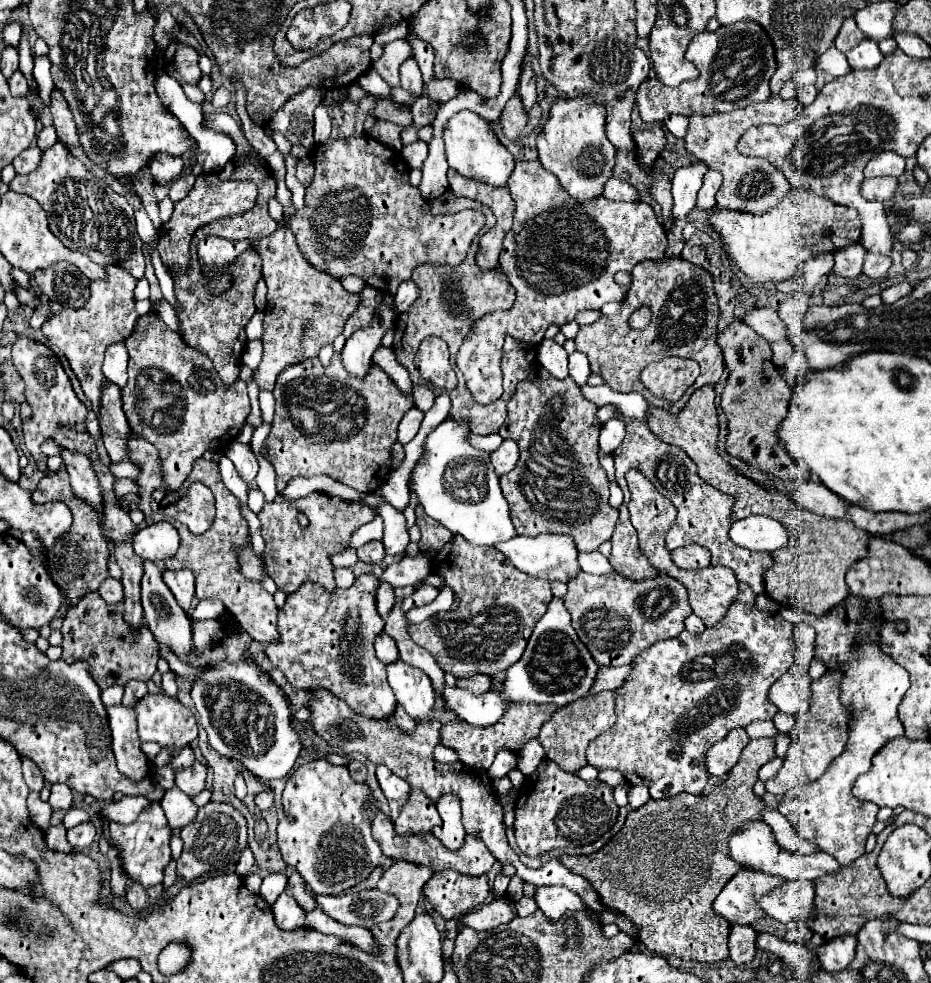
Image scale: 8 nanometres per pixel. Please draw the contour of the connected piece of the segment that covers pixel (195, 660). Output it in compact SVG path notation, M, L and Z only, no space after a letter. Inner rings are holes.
M210 644L202 652L196 652L196 646L192 646L186 662L202 670L192 680L190 696L208 734L208 744L260 780L286 778L302 750L302 738L292 724L290 702L284 690L274 682L262 680L266 672L254 660L240 658L238 662L228 662L220 644Z

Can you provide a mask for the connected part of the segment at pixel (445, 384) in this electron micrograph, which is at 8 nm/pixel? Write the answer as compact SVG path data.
M428 338L420 344L420 352L414 358L414 364L420 376L438 388L454 390L456 388L456 374L450 366L450 352L444 340Z

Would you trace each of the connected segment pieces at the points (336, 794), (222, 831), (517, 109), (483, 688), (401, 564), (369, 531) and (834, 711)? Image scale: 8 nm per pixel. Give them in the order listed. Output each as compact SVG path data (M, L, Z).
M324 758L302 764L286 780L282 804L286 820L278 824L278 848L284 862L298 870L310 892L332 894L332 896L342 894L344 890L366 880L370 872L380 864L382 852L380 846L372 840L370 832L370 822L376 812L376 808L370 802L370 788L366 784L354 782L346 766L336 766Z
M208 802L198 808L194 822L186 824L180 830L180 838L184 842L182 856L178 860L178 876L186 882L194 882L200 876L224 874L236 868L240 852L246 848L246 820L244 816L226 802Z
M512 96L512 98L508 100L508 104L504 106L502 114L500 114L502 132L504 132L510 140L516 140L518 134L524 130L526 122L528 122L528 114L522 110L520 96Z
M476 674L472 678L460 678L460 680L456 680L458 688L466 688L466 690L470 690L474 694L488 692L488 684L490 684L490 678L484 676L484 674Z
M418 554L414 558L404 556L386 568L382 572L382 576L378 578L378 582L388 582L392 588L412 586L418 580L426 578L428 574L430 574L430 564L422 554Z
M374 514L374 520L368 522L368 524L362 524L362 526L353 533L351 541L343 546L343 548L357 549L367 542L372 542L372 540L382 540L383 531L384 523L382 516L380 516L380 514Z
M826 670L826 674L820 680L812 682L810 708L808 712L796 716L796 724L790 732L790 746L788 746L784 764L778 770L778 774L766 782L766 790L770 794L784 796L784 792L792 790L798 784L818 780L826 772L826 768L832 764L832 760L844 752L852 716L848 708L840 702L840 688L838 688L840 680L842 680L840 670Z

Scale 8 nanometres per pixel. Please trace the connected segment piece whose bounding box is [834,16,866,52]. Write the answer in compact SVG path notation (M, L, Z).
M848 16L848 18L844 20L844 24L842 24L842 28L840 28L834 44L836 44L838 50L848 52L848 50L854 48L856 44L860 44L860 40L864 40L864 38L866 38L866 36L864 36L864 32L860 32L860 28L856 26L854 16Z

